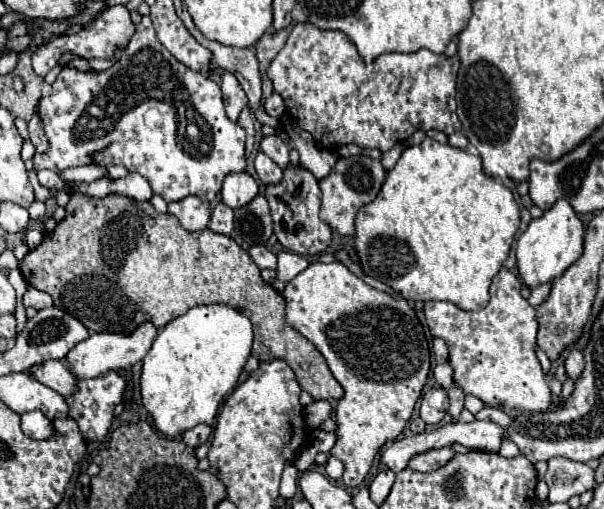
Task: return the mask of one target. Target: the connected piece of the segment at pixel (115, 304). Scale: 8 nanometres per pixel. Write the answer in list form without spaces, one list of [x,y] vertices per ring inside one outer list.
[[[79,192],[71,194],[65,220],[61,220],[35,250],[29,250],[23,262],[19,260],[19,270],[29,286],[51,294],[53,306],[83,322],[89,332],[131,334],[143,322],[163,328],[167,322],[199,304],[231,306],[245,314],[253,324],[255,338],[251,354],[257,360],[287,360],[295,370],[301,388],[315,400],[339,400],[343,396],[343,388],[333,378],[321,352],[287,324],[283,296],[275,292],[271,284],[263,282],[261,272],[249,254],[233,238],[215,234],[209,228],[199,232],[183,230],[175,216],[159,214],[151,202],[135,202],[119,194],[109,194],[105,198],[93,198]]]

